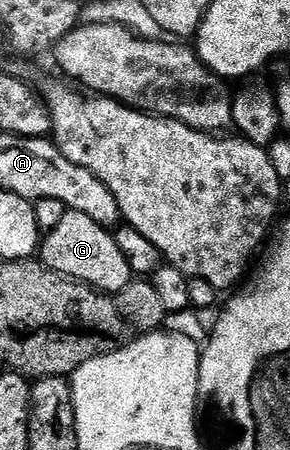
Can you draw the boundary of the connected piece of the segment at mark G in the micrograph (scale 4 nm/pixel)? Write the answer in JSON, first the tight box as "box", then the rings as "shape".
{"box":[38,211,134,295],"shape":[[[67,211],[61,223],[49,233],[43,234],[38,257],[47,269],[53,269],[63,277],[70,277],[81,285],[90,285],[105,294],[114,295],[134,280],[126,256],[118,249],[115,236],[105,226],[94,223],[90,215]]]}

